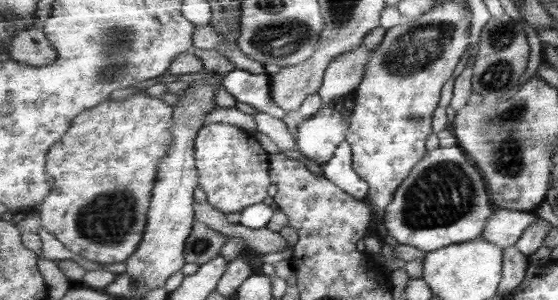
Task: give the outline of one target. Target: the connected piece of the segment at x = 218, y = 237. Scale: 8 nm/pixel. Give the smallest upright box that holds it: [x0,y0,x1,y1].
[187,220,227,265]

